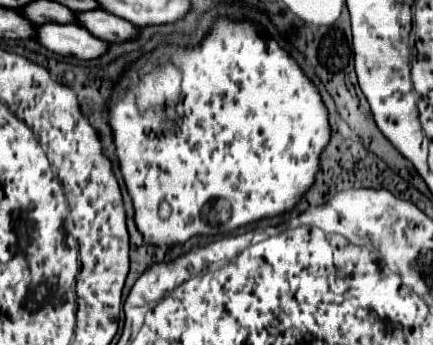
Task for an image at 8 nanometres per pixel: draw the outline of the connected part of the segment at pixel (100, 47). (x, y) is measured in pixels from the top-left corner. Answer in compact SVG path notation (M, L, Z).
M59 23L41 25L37 41L57 55L75 57L83 61L99 59L109 49L109 43L101 41L99 37L95 37L85 27L79 25L59 25Z

